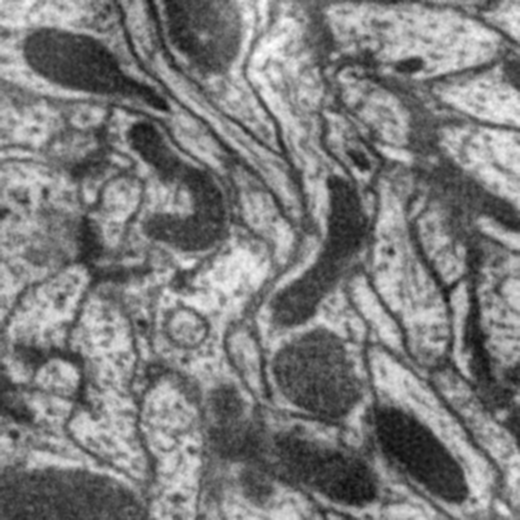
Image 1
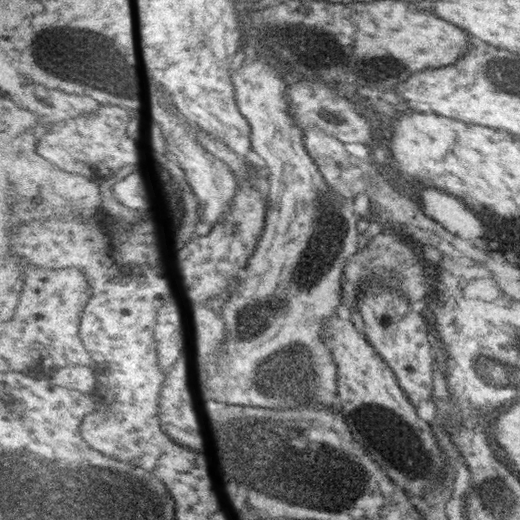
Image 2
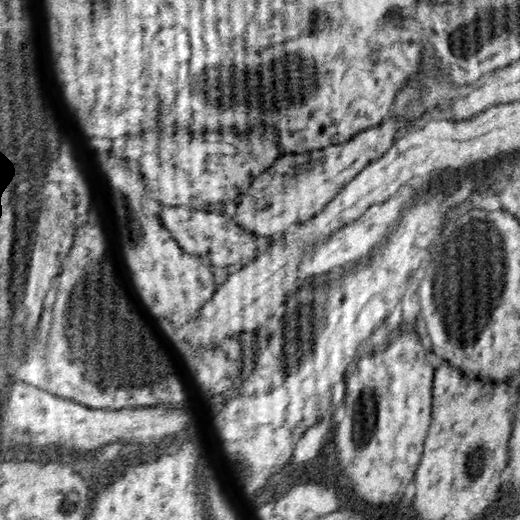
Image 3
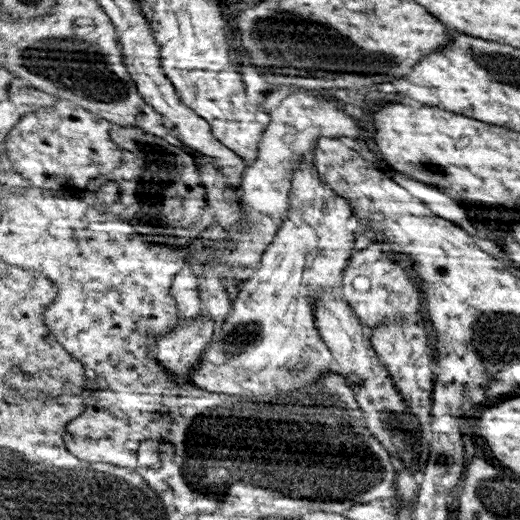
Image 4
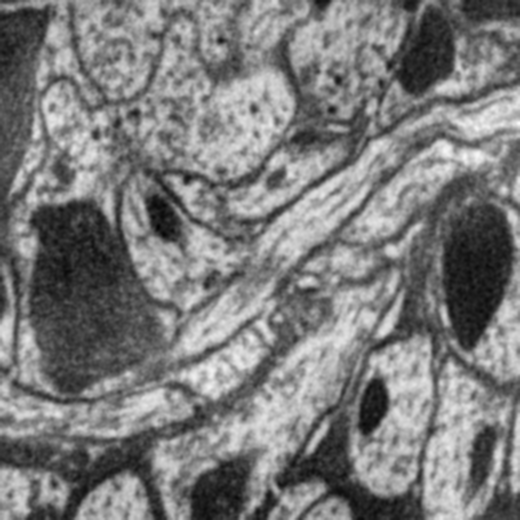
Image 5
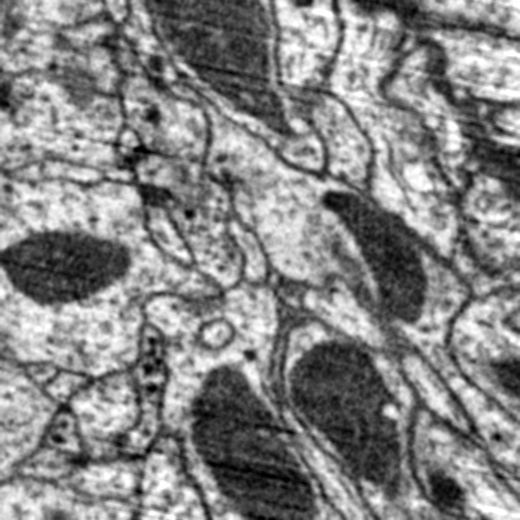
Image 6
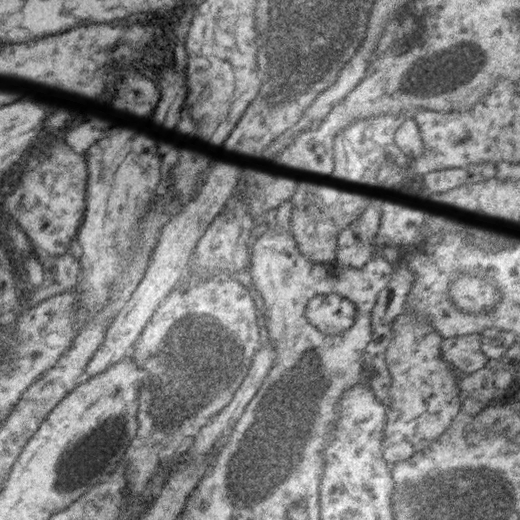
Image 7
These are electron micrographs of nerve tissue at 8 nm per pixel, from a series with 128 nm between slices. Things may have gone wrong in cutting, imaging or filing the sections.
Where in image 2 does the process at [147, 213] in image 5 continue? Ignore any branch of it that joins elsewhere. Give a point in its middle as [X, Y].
[276, 359]

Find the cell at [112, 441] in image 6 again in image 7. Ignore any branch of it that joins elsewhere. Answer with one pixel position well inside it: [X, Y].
[423, 399]

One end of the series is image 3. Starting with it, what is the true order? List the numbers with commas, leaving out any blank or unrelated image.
3, 5, 4, 2, 1, 7, 6

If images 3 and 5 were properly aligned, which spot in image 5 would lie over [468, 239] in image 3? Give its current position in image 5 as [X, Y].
[472, 211]

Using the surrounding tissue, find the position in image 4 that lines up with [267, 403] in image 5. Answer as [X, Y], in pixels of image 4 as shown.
[403, 269]

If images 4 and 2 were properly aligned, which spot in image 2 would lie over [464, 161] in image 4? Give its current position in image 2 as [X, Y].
[453, 163]

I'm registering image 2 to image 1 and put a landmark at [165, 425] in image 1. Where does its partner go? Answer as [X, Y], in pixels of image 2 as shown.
[185, 421]

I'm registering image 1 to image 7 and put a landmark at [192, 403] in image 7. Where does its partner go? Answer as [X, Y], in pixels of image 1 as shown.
[329, 414]

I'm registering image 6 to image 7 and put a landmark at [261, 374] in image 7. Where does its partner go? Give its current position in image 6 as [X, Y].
[268, 402]

